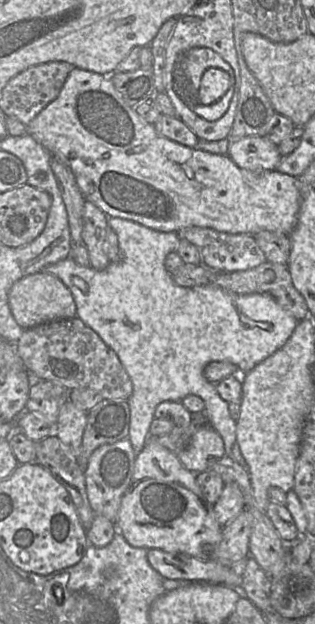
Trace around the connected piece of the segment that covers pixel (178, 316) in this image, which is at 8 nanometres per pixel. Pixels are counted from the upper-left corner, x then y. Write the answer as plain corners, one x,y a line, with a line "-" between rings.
108,217
108,225
118,237
118,261
110,262
105,269
96,270
90,266
80,266
71,257
67,257
47,266
42,272
57,277
70,290
76,304
76,317
93,329
116,353
128,373
133,387
128,399
128,440
135,454
140,453
151,438
150,425
160,403
180,402
188,395
196,395
205,402
204,414
208,424
223,439
225,454
231,456
236,443
236,423
229,413
228,402
218,394
216,383
209,382
204,377
203,370
211,362
231,362
237,366
240,376
245,375
284,346
298,320
284,310
269,293
241,295
215,285
191,288
176,285
165,268
165,259
169,253
177,250
181,240
178,232
160,232
118,217

